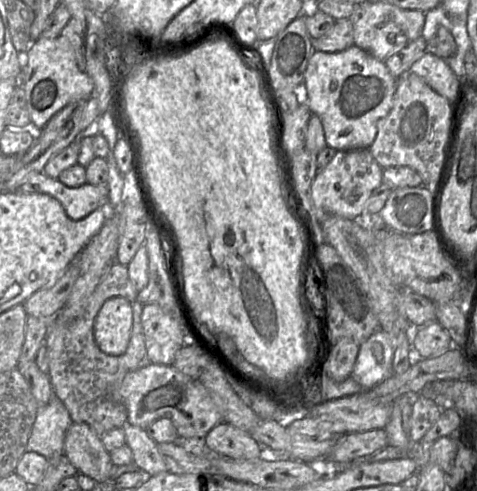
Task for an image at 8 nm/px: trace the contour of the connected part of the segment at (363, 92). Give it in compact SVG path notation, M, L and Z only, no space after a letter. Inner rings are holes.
M352 45L337 52L314 50L299 93L311 113L320 118L327 146L337 151L357 150L369 148L375 140L379 122L393 106L397 81L384 60Z

